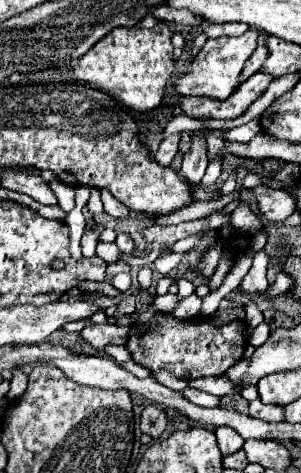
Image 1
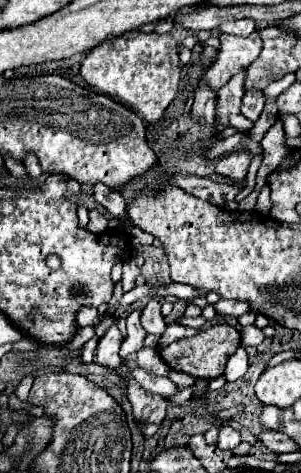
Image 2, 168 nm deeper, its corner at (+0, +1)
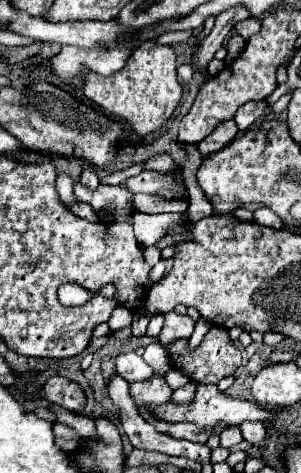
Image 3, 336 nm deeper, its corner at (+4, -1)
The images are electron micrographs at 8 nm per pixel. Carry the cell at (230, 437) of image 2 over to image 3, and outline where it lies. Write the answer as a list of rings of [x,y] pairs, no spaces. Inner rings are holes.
[[[237,426],[225,428],[225,430],[221,432],[221,446],[223,446],[223,448],[231,448],[231,446],[239,444],[241,440],[243,440],[243,436],[241,436],[241,430],[239,430]]]

